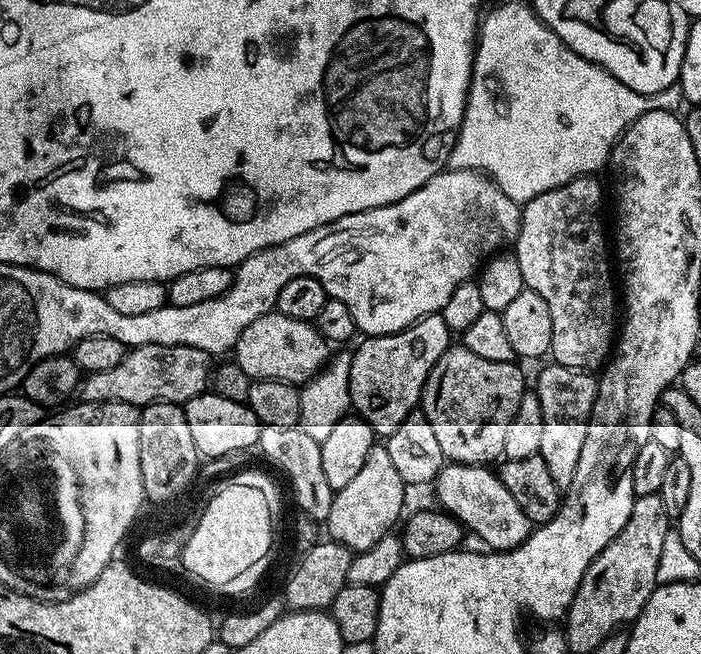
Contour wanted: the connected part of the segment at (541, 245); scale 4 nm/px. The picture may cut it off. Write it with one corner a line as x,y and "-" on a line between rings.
595,175
579,176
566,182
566,186
529,200
522,208
520,233
514,245
524,286
538,293
546,306
550,306
551,359
576,372
589,374
605,367
618,332
618,288
611,284
614,264
610,259
610,236
604,233
604,188
596,179

